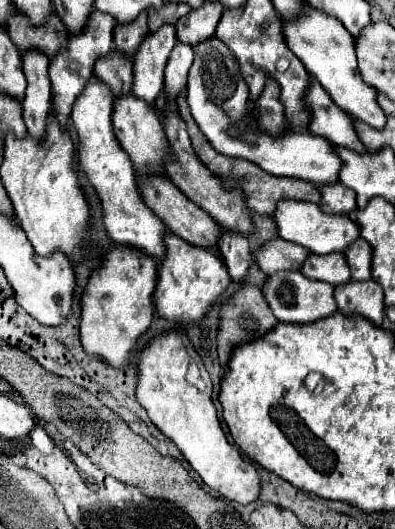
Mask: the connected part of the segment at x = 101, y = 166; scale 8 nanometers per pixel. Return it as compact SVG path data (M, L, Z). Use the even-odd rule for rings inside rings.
M95 75L91 77L89 85L81 91L81 95L73 103L71 121L79 137L79 167L91 181L93 189L99 195L101 207L103 207L103 225L109 233L109 237L115 243L139 247L147 255L155 259L163 259L165 255L165 235L169 229L165 223L143 203L137 181L133 175L133 165L129 155L121 149L121 145L115 139L113 127L111 127L111 113L113 113L113 91L109 91Z

